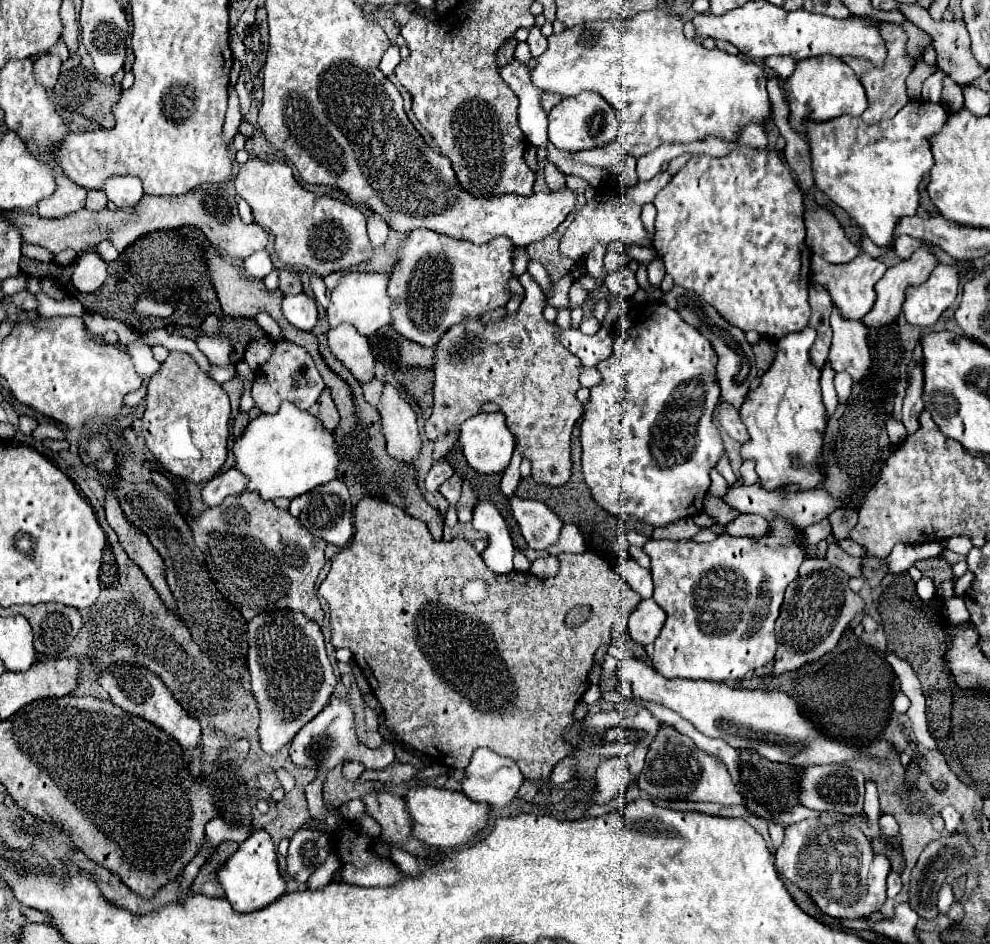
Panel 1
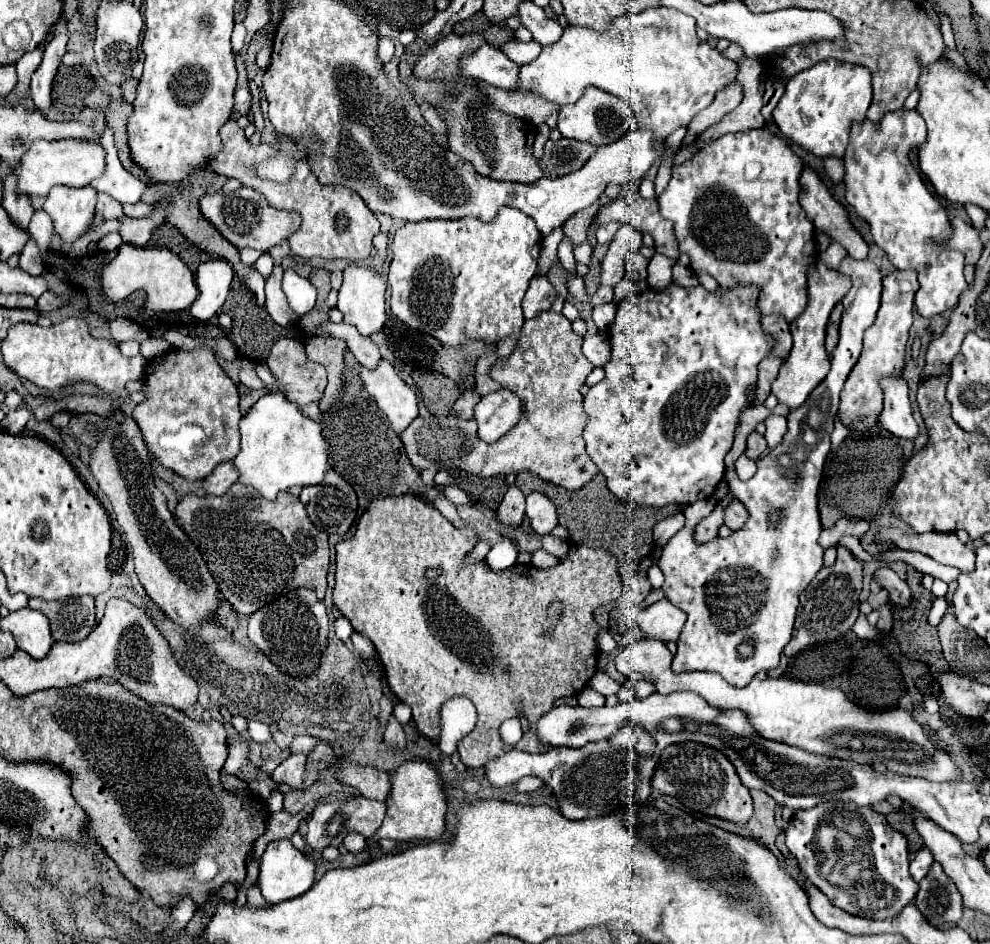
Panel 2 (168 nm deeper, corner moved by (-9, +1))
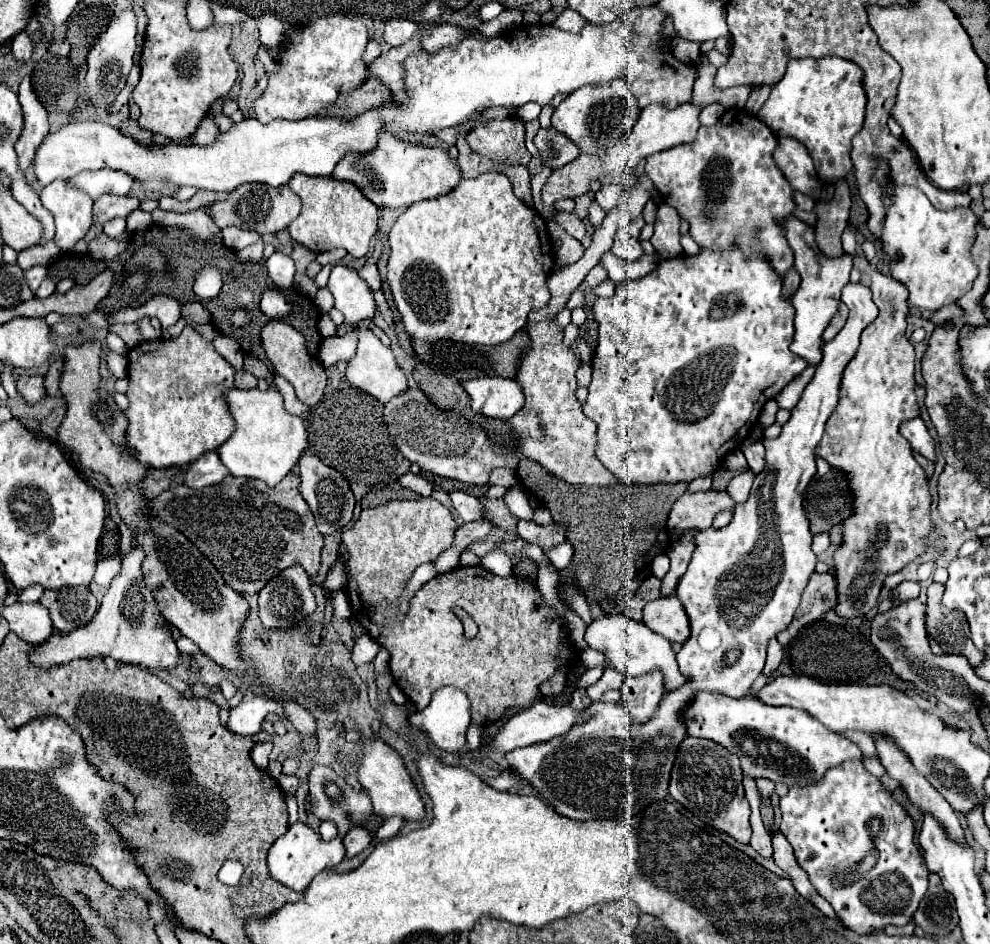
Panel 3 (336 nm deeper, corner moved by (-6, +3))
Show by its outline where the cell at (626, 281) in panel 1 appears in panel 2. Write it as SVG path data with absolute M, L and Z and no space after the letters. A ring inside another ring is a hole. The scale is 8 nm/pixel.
M632 251L626 255L624 267L626 267L626 279L630 279L630 281L644 281L646 279L648 261L638 251Z

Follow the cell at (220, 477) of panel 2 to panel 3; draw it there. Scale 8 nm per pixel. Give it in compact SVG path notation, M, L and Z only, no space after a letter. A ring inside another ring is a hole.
M209 451L187 467L185 485L193 487L193 489L203 489L207 485L221 483L227 475L229 475L229 471L221 463L219 455L215 451Z

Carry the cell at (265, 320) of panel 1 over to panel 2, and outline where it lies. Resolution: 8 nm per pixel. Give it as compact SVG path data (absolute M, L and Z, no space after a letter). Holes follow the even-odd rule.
M252 273L252 275L250 275L250 287L254 289L256 305L258 305L260 309L264 309L264 279L262 279L258 273Z

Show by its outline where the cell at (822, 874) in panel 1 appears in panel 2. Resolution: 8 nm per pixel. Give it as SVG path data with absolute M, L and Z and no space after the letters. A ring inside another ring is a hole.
M822 803L814 809L794 811L786 827L786 847L798 859L802 873L812 885L816 885L832 905L844 909L846 913L864 919L888 919L896 917L908 903L912 903L918 883L912 881L908 873L908 843L906 837L894 831L882 815L870 807L856 807L852 803ZM824 819L862 819L862 827L870 827L870 837L856 839L856 845L844 849L838 841L826 845L820 839L820 825Z

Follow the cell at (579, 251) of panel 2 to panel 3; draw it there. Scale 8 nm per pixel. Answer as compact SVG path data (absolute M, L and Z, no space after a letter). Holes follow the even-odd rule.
M557 211L553 219L555 219L571 237L575 237L575 239L579 239L579 241L585 237L585 225L583 225L583 221L581 221L575 213Z

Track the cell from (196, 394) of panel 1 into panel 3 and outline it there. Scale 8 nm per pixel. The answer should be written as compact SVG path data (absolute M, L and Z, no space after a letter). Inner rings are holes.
M185 327L183 333L175 339L157 339L143 341L133 347L127 355L129 359L129 389L127 399L129 407L125 409L127 425L127 451L143 465L155 469L181 467L193 463L207 451L215 451L225 443L235 429L235 421L225 403L225 389L233 387L235 369L225 361L213 347L211 341L205 341L193 327Z

